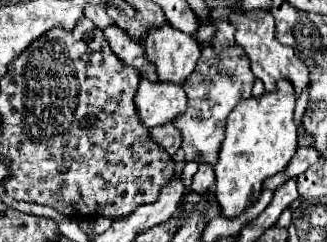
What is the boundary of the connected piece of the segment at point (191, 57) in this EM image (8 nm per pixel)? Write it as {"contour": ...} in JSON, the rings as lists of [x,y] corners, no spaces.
{"contour":[[[169,24],[147,30],[143,44],[147,58],[157,66],[159,80],[183,84],[201,56],[195,38],[173,30]]]}

